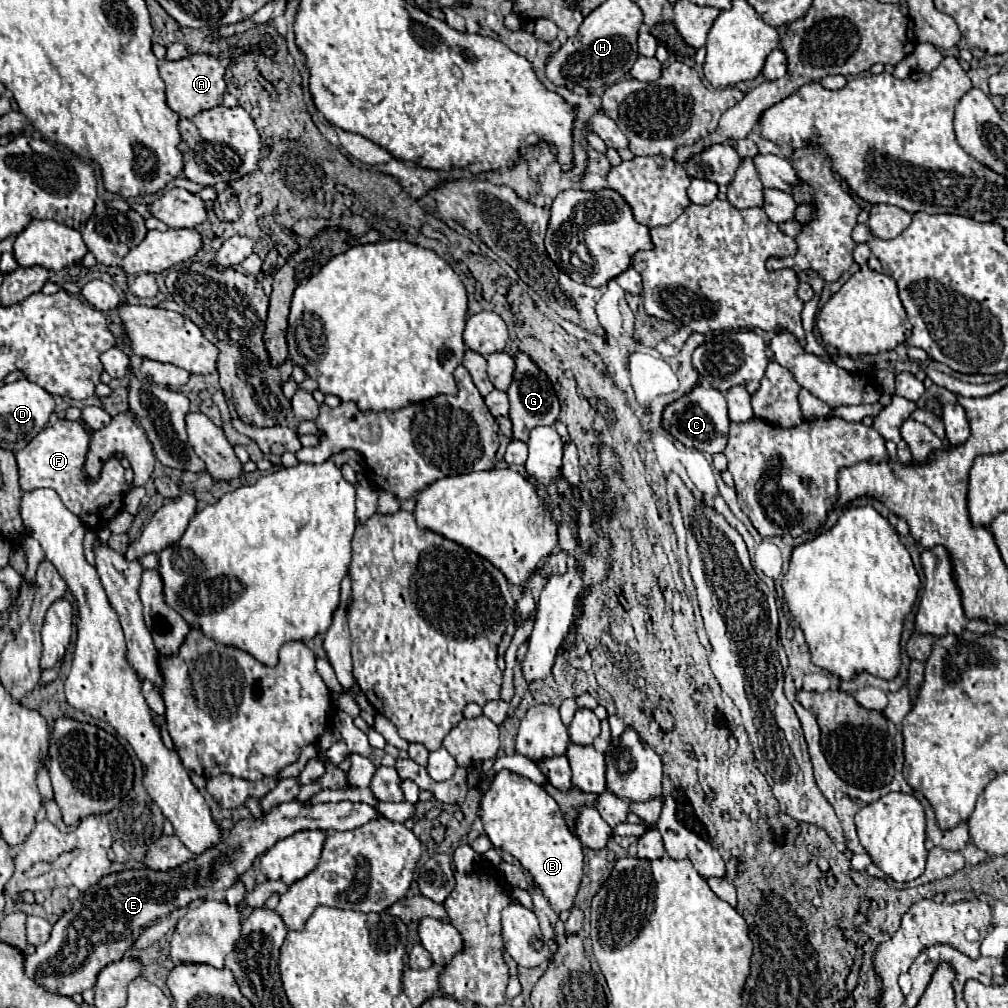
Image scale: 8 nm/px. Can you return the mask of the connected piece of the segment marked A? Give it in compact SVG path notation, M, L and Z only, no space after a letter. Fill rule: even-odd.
M230 52L214 58L214 56L188 56L176 62L162 60L160 62L160 76L166 82L166 104L172 112L176 112L182 118L190 118L202 110L216 108L222 104L222 96L226 92L224 82L224 70L230 62ZM224 58L224 60L222 60Z

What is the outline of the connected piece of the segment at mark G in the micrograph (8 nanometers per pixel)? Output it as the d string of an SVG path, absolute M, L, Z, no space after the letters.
M518 352L516 354L516 370L514 370L514 380L508 388L508 398L510 398L510 420L514 424L514 438L526 442L528 434L532 428L536 426L552 426L554 420L558 418L558 396L552 388L552 382L548 380L548 376L534 364L534 360L530 360L530 356L526 356L526 352Z

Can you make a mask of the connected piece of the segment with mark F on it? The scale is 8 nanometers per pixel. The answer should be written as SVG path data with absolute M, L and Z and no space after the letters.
M58 420L52 426L46 426L38 432L26 448L16 454L18 472L20 472L20 486L24 492L32 492L36 488L52 488L58 492L64 506L76 514L88 530L100 530L110 524L124 508L124 498L130 492L130 484L124 478L124 468L118 458L110 458L104 464L104 472L96 482L90 482L84 474L84 460L88 454L88 440L90 434L82 422L68 422Z

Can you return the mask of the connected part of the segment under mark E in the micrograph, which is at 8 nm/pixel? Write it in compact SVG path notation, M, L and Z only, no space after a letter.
M292 800L274 806L260 818L234 822L234 828L222 830L220 842L214 844L214 848L206 848L206 852L170 872L138 868L104 876L102 882L82 892L58 918L48 942L38 946L32 956L26 956L26 974L38 980L46 990L66 996L94 988L98 972L102 972L106 964L122 960L150 922L168 916L176 908L186 908L194 900L210 898L210 892L212 896L224 894L224 890L234 886L234 882L252 866L254 858L264 854L278 840L300 830L354 830L374 818L378 818L378 812L368 804L306 804Z

